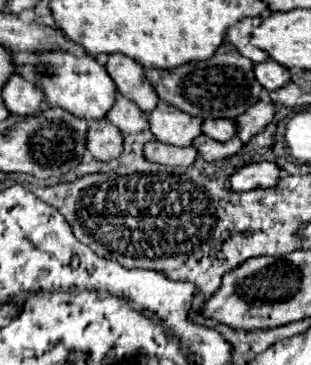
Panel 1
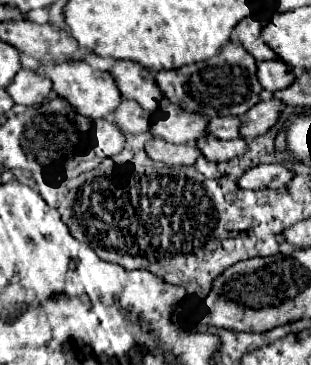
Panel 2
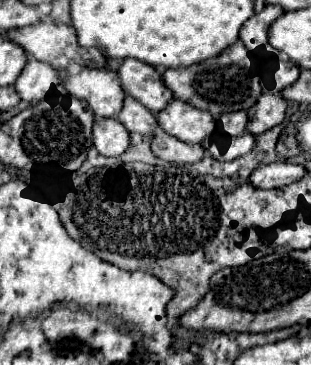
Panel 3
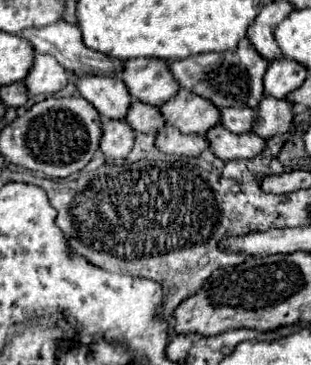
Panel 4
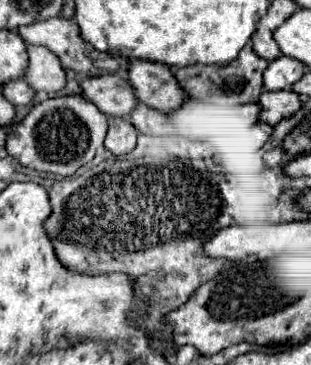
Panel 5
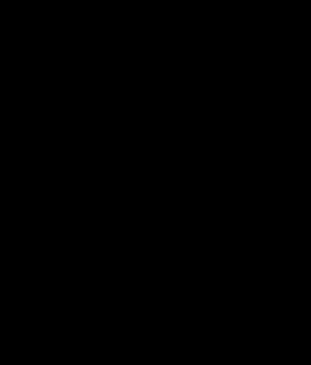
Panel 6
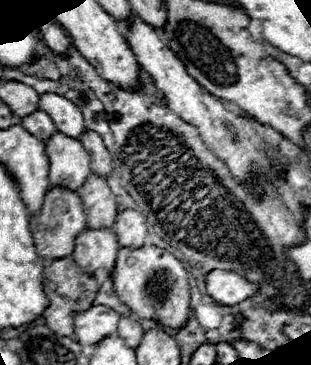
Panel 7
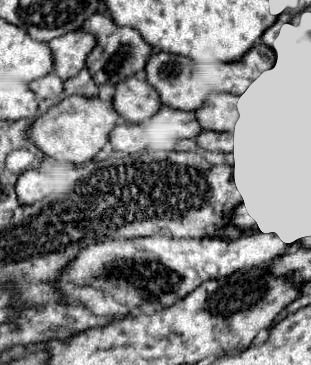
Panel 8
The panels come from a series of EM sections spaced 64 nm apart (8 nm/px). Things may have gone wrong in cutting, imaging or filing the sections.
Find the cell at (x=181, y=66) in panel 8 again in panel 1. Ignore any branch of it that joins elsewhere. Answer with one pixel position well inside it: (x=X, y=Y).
(x=130, y=79)

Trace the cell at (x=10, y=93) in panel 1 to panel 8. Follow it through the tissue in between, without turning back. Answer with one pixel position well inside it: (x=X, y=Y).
(x=71, y=51)

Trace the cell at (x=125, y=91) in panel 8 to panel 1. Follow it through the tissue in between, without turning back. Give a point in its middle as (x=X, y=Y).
(x=85, y=88)

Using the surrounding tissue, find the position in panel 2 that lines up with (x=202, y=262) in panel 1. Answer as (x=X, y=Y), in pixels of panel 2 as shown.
(x=200, y=263)

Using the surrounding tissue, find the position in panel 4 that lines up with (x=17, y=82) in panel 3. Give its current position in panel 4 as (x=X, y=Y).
(x=20, y=81)

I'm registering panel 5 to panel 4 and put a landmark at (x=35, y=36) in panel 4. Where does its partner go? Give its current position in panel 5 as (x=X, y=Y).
(x=21, y=31)

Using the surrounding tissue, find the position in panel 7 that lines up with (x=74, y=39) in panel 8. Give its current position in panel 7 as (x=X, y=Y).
(x=71, y=324)

